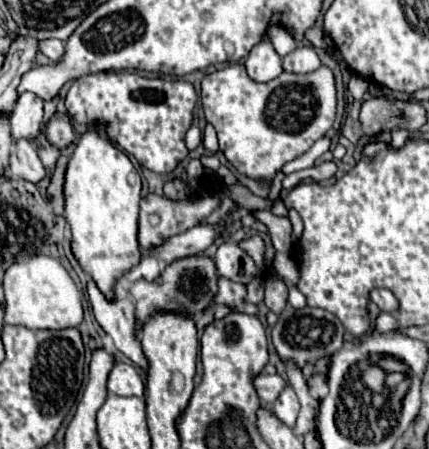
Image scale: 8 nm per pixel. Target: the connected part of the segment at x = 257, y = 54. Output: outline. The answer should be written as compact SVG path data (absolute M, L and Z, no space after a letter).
M263 37L249 53L249 57L245 59L245 67L247 73L251 75L251 79L265 83L271 81L275 77L281 75L283 67L281 67L281 57L277 55L273 43L269 37Z

